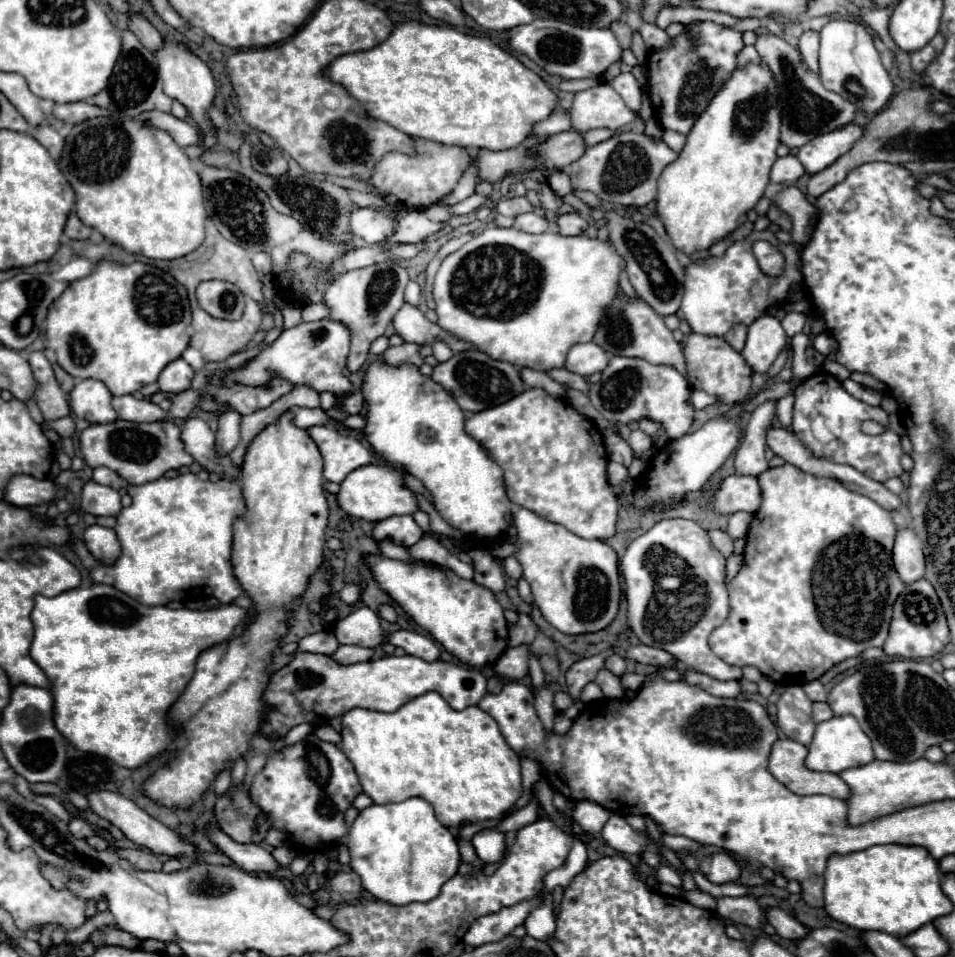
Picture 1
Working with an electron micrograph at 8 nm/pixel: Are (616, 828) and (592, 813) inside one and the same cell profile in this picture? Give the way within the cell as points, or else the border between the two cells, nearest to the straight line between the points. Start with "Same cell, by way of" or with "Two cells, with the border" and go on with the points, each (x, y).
Two cells, with the border (599, 835), (602, 831), (602, 828), (604, 828), (604, 824), (606, 824), (608, 818), (610, 818), (611, 813)

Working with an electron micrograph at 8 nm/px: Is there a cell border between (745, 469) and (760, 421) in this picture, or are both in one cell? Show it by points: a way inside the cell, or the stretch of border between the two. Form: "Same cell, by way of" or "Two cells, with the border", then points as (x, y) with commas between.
Same cell, by way of (757, 444)

